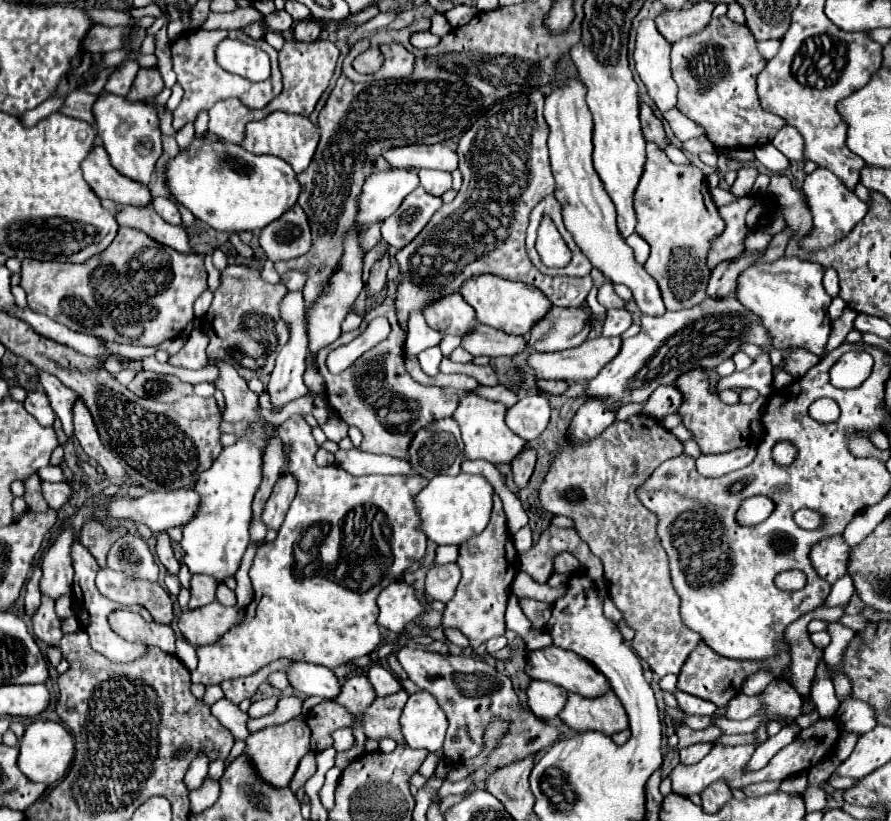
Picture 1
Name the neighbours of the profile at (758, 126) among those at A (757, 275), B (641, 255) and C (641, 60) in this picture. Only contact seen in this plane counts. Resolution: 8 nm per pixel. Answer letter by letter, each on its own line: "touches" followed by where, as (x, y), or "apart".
A: apart
B: apart
C: touches (672, 76)

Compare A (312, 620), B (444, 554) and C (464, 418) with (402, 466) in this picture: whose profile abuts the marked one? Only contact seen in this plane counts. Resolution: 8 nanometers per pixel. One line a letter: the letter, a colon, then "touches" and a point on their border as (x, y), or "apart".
A: touches (371, 473)
B: apart
C: apart

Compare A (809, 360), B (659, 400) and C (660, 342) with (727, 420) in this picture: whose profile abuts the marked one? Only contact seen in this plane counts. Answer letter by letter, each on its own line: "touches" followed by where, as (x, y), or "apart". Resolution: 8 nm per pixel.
A: apart
B: touches (682, 396)
C: touches (686, 372)

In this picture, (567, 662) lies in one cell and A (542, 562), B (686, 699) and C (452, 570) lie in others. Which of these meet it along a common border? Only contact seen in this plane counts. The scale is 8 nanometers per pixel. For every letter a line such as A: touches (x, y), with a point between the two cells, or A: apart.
A: apart
B: apart
C: apart

